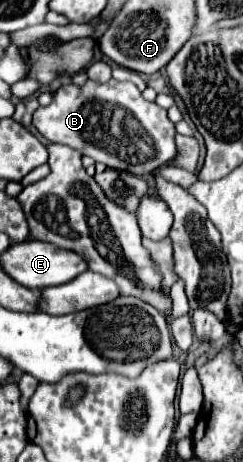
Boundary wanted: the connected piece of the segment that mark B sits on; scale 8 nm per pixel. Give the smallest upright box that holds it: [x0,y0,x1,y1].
[32,81,176,177]

